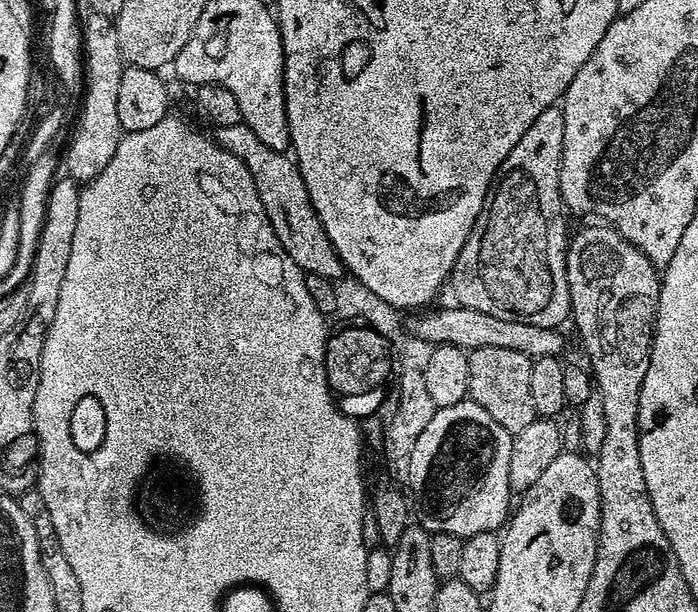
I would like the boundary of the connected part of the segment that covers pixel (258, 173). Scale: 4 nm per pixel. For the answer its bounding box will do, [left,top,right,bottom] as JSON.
[214,122,342,282]

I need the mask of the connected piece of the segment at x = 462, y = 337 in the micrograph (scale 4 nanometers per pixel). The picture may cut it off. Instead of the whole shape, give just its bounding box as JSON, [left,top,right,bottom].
[408,305,564,359]

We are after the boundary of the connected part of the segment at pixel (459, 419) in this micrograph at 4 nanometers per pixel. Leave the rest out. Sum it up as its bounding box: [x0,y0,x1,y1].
[406,398,513,538]

